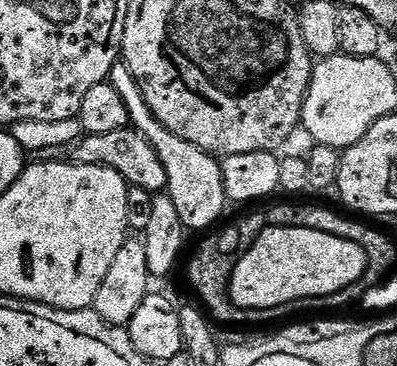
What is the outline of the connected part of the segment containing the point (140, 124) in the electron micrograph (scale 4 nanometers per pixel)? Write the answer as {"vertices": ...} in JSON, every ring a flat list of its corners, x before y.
{"vertices":[[123,63,113,66,110,83,114,91,118,91,122,103,126,105,131,128,142,134,154,147,154,151,158,151,158,159,162,159,162,167,166,167,166,183,168,184,166,195,178,210,178,219,182,219,185,230,211,230,215,226,212,224,223,215,224,205,229,204,224,190,223,164,212,154,202,151,202,147,194,147,194,143,186,143,186,139,162,127,160,120,150,111,134,75,130,75,130,67,126,67]]}

